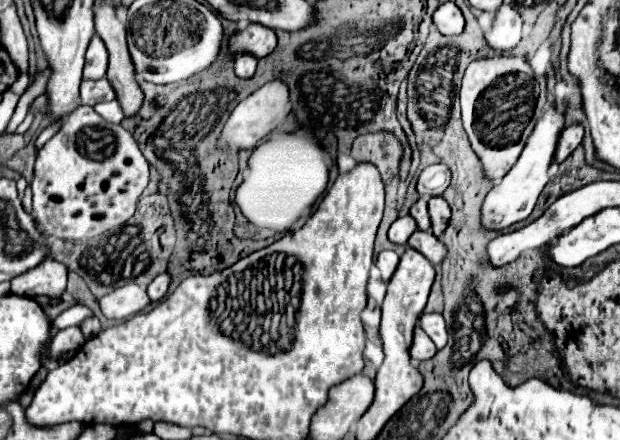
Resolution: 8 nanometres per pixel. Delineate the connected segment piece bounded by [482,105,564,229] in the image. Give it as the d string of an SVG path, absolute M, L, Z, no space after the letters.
M550 105L550 109L544 113L544 117L534 127L534 131L532 131L520 159L516 161L516 165L486 195L484 207L482 207L482 223L484 223L484 227L488 227L488 229L504 229L504 227L514 225L516 221L526 219L532 213L532 209L534 209L534 205L538 201L538 195L542 193L544 185L550 181L548 169L554 163L556 145L558 145L562 129L564 129L564 111L560 111L556 105Z

